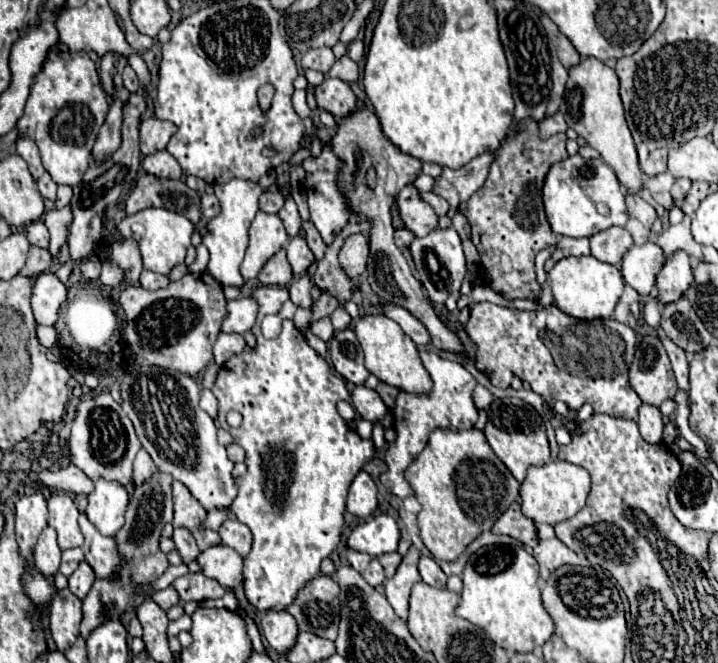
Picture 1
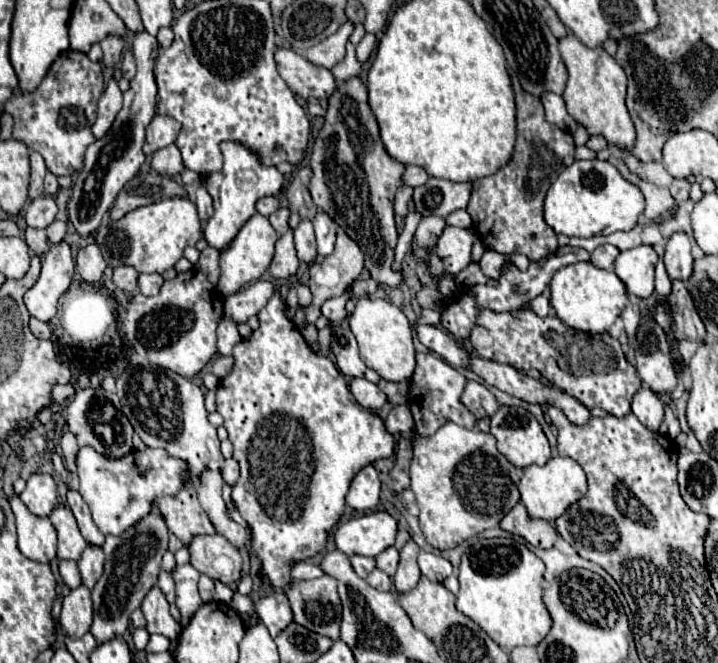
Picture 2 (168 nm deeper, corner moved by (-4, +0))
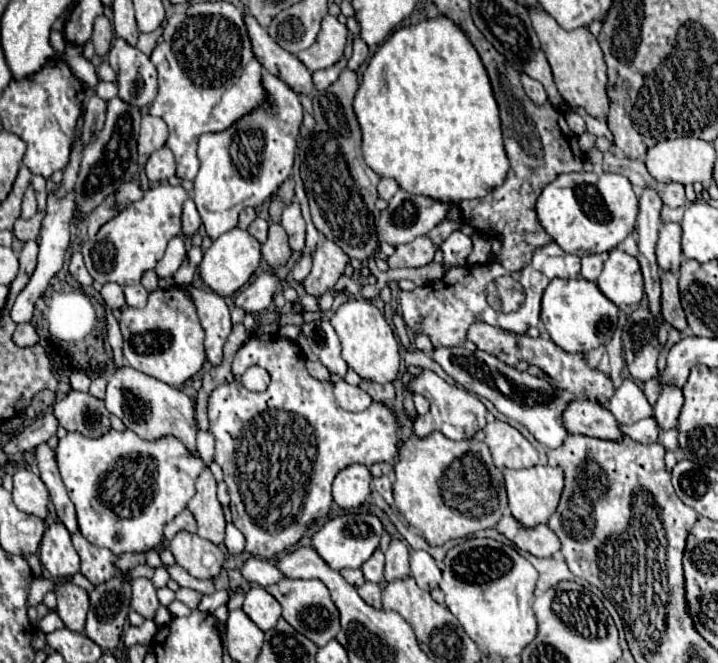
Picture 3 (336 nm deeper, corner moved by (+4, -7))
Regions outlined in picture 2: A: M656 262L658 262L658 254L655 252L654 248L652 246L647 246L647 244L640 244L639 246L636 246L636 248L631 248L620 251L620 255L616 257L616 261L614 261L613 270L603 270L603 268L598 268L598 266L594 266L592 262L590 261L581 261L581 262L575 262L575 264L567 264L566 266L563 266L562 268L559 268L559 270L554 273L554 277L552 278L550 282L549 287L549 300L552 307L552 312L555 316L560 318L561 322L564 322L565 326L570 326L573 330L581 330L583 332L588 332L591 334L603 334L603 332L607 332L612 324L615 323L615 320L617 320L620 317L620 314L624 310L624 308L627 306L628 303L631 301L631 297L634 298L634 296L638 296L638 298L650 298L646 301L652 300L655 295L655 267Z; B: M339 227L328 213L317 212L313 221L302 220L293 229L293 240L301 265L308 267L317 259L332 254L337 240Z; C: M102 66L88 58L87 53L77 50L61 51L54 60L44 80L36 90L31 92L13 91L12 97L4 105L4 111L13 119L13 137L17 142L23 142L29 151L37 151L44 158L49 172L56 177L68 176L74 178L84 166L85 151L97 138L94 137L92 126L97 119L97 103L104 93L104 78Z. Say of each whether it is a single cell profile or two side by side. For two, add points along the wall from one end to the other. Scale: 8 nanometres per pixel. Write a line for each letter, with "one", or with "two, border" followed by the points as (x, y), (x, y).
A: two, border (612, 271), (617, 275), (624, 289), (631, 296)
B: two, border (312, 221), (316, 252), (320, 257)
C: one

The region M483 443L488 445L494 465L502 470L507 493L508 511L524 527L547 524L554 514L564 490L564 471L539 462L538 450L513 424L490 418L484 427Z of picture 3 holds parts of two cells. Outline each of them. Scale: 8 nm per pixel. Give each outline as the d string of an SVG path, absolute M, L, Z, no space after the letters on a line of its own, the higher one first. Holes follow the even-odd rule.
M490 418L484 427L483 443L488 445L498 469L524 469L539 464L538 450L513 424Z
M539 463L524 469L503 468L504 484L507 493L508 511L524 527L547 524L554 514L564 490L564 471L557 466Z

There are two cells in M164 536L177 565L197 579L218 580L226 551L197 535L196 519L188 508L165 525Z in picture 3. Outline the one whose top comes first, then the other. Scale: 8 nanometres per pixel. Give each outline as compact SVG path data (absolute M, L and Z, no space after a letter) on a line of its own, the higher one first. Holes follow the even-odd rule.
M184 509L182 513L179 513L172 519L172 521L168 522L164 527L164 536L166 543L169 543L173 537L176 536L176 533L180 531L189 531L189 533L197 533L197 524L196 519L194 519L194 515L190 510Z
M180 531L167 543L176 564L186 569L197 579L218 580L218 573L223 573L226 551L212 541L202 539L197 533Z

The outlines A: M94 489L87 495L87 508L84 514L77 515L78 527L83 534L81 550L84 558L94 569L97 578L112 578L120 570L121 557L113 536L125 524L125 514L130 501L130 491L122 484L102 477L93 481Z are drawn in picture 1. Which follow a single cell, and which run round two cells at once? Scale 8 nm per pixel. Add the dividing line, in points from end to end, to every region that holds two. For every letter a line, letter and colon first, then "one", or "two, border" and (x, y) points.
A: two, border (85, 513), (87, 519), (103, 535), (112, 537)

